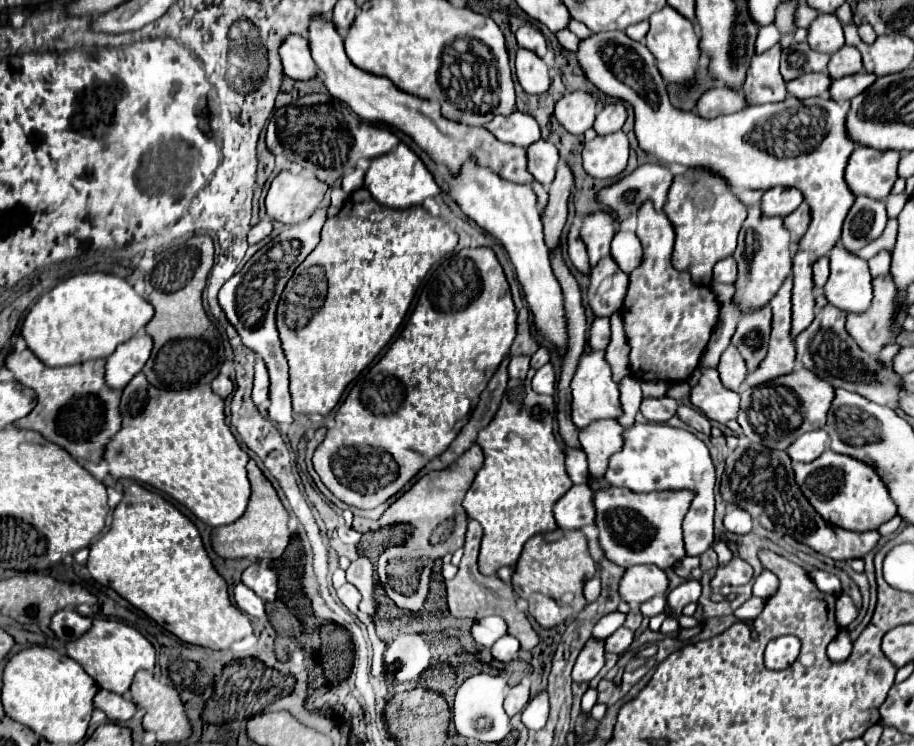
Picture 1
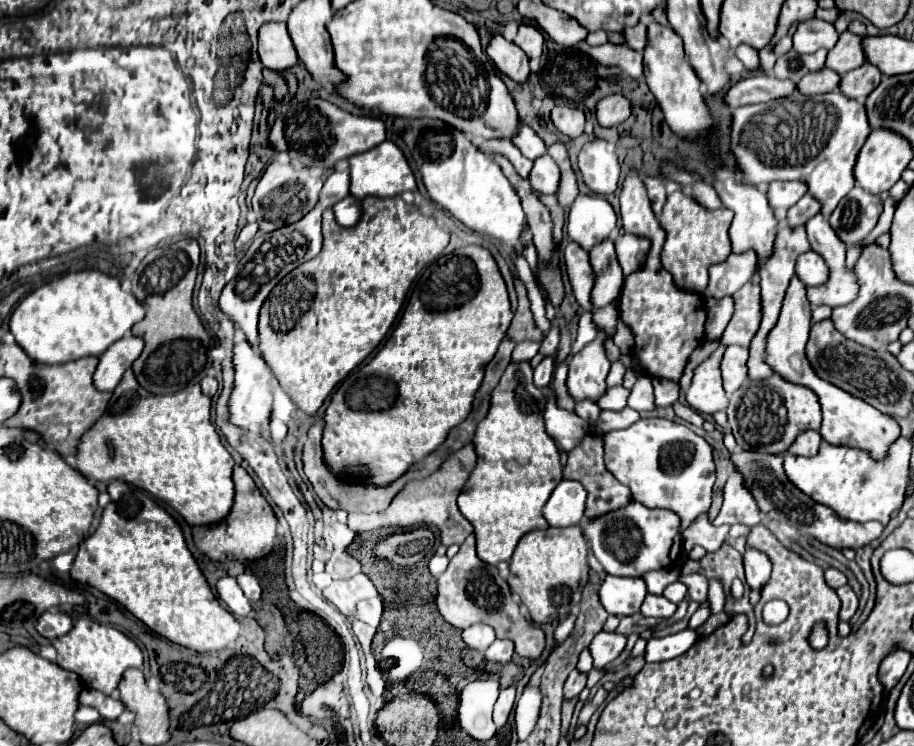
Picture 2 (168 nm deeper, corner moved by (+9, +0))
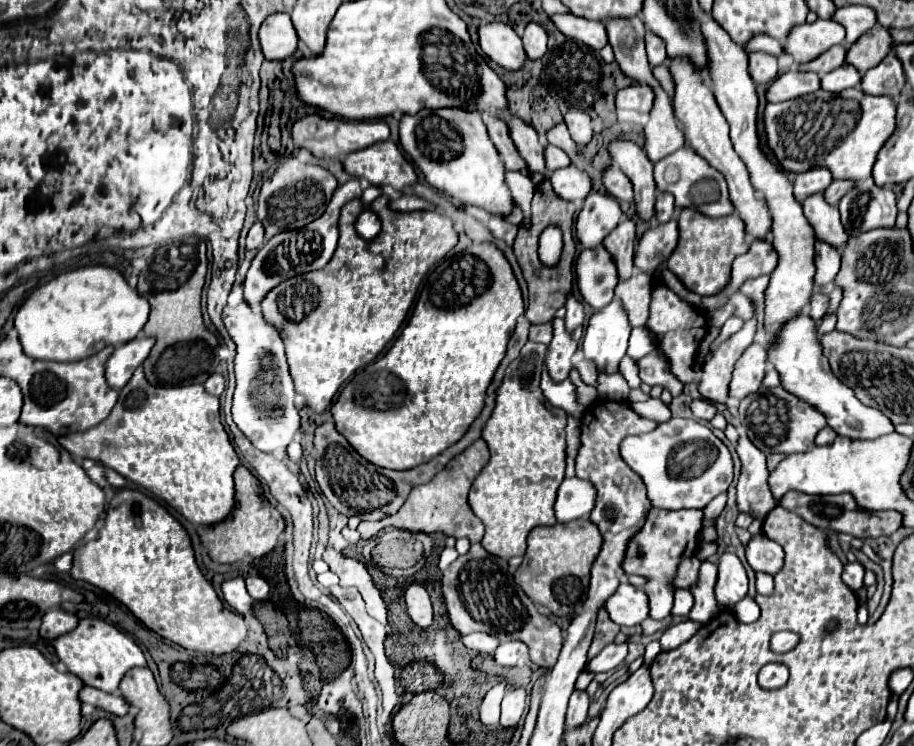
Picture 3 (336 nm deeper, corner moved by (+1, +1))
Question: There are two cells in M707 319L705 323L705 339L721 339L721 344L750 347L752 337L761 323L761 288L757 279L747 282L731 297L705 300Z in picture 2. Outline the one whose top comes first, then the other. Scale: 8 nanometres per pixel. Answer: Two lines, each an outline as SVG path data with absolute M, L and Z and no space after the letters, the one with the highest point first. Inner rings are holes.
M757 279L747 282L731 296L735 311L724 329L721 344L750 347L761 323L761 288Z
M724 297L722 299L705 300L705 310L707 312L705 339L721 339L722 333L728 327L735 311L734 299Z

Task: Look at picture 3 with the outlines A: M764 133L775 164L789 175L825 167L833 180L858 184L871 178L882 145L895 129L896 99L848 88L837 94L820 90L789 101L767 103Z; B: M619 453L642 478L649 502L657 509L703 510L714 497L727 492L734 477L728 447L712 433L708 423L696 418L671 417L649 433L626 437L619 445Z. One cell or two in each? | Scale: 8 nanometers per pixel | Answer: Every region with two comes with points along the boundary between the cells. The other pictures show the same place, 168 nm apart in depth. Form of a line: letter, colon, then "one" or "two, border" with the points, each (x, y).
A: one
B: one

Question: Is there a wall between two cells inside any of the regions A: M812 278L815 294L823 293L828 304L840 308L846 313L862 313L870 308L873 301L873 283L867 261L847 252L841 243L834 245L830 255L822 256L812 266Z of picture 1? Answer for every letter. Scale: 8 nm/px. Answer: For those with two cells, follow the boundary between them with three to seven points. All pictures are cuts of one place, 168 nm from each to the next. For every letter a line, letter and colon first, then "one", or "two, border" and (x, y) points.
A: two, border (828, 256), (829, 274), (824, 283), (823, 292)

